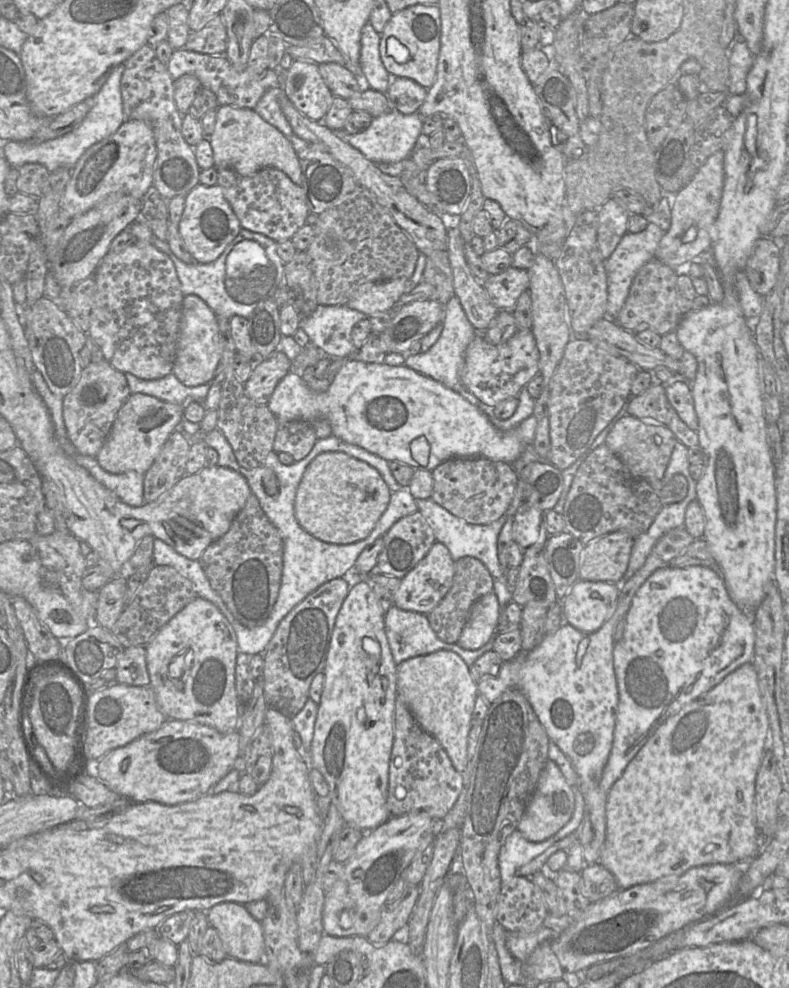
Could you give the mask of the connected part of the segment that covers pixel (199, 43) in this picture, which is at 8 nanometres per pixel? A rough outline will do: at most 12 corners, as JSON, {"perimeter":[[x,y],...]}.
{"perimeter":[[216,15],[190,32],[183,48],[224,55],[226,28]]}

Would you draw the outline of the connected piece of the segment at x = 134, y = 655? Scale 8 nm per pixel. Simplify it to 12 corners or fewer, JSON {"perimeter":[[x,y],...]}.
{"perimeter":[[132,646],[116,666],[116,681],[150,686],[146,647]]}

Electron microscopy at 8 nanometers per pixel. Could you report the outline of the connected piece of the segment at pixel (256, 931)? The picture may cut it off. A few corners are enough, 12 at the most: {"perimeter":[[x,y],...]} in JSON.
{"perimeter":[[224,902],[207,920],[229,958],[265,963],[262,925]]}

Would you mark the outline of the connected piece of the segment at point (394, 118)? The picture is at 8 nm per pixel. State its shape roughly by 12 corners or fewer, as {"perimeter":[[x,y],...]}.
{"perimeter":[[393,109],[360,133],[333,132],[373,163],[410,156],[424,118]]}

